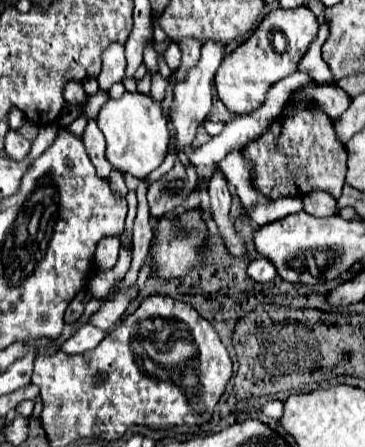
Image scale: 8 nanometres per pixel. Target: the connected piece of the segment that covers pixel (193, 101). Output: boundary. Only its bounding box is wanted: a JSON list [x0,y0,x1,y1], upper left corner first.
[170,42,226,150]

